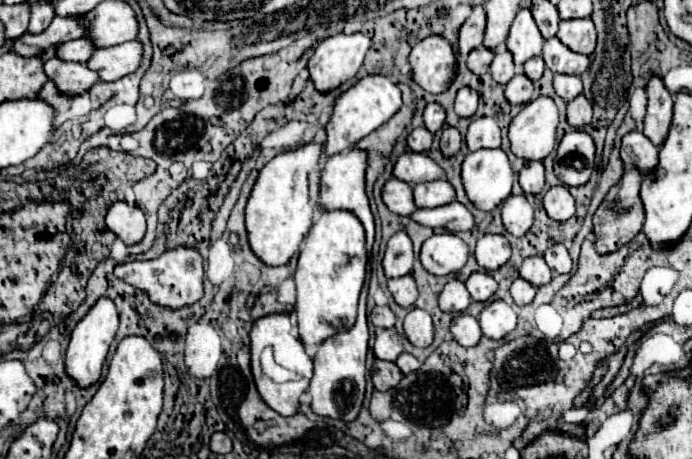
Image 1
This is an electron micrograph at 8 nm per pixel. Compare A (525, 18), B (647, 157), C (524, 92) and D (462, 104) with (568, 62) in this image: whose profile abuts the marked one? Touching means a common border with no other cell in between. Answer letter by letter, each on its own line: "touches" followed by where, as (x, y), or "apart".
A: touches (542, 47)
B: apart
C: apart
D: apart

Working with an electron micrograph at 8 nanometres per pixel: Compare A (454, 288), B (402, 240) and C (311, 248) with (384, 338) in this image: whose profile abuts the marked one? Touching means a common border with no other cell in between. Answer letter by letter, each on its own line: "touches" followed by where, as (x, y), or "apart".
A: apart
B: apart
C: apart

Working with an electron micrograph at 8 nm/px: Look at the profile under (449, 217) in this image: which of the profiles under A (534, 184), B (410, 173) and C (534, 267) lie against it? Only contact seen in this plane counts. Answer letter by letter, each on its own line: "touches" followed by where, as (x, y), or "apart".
A: apart
B: apart
C: apart

